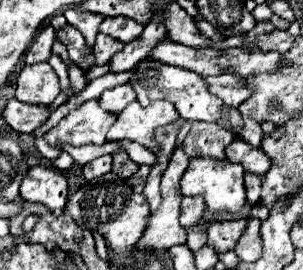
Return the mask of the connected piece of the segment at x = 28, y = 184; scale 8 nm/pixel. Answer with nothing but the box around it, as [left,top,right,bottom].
[20,167,68,215]

